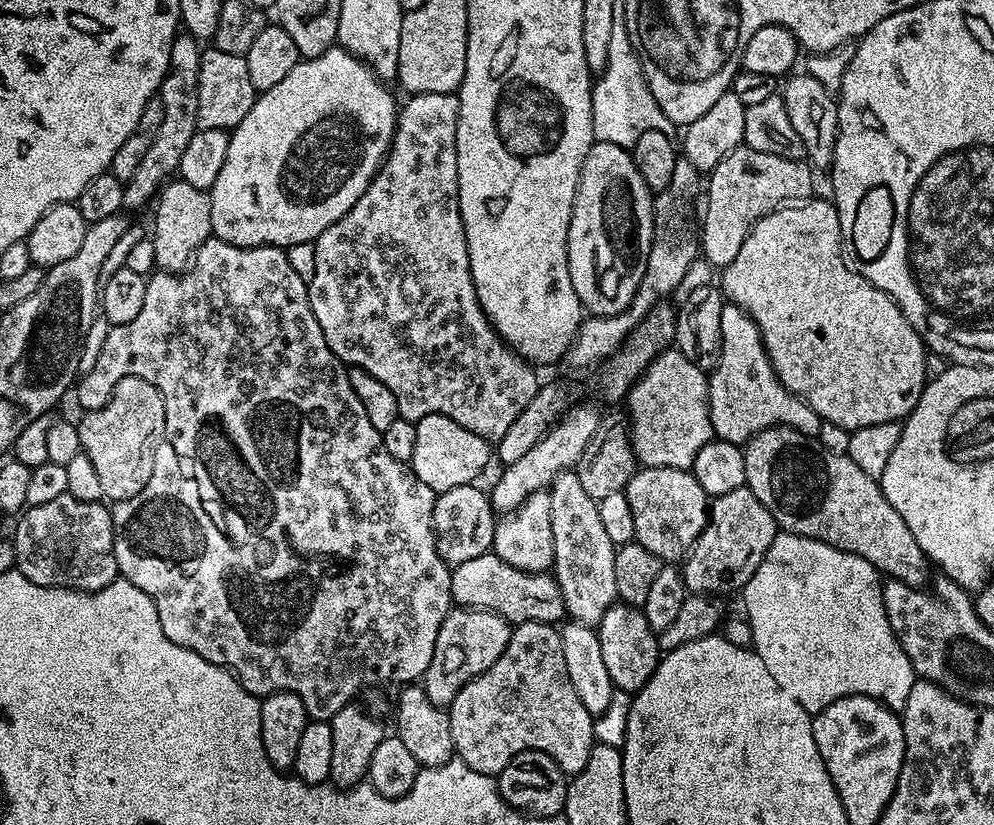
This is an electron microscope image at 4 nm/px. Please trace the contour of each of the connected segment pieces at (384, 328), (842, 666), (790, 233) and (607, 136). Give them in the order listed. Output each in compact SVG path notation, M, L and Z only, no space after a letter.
M443 92L442 94L412 94L407 97L408 101L403 101L402 107L399 109L396 117L396 132L392 135L392 147L388 149L388 155L384 157L384 163L376 172L376 177L370 182L370 186L366 186L366 190L362 194L362 198L358 198L358 202L354 202L354 206L350 206L350 210L346 214L342 214L342 218L338 218L338 222L334 222L325 230L325 232L314 241L316 249L314 250L314 278L307 281L308 297L310 298L310 306L314 310L314 318L318 318L318 326L322 326L322 334L326 338L326 342L330 346L330 350L345 365L361 368L366 370L366 374L374 374L374 378L378 378L378 382L382 382L382 386L390 389L390 394L394 394L394 402L398 402L398 414L402 420L417 421L426 418L430 414L442 414L446 418L454 418L454 422L458 422L458 426L466 426L466 430L470 430L474 434L478 434L483 440L489 442L499 442L506 430L510 430L510 426L514 426L514 418L518 418L518 414L522 414L522 410L526 410L526 405L530 403L530 398L534 398L538 387L536 381L537 369L529 364L527 360L523 360L517 352L505 344L503 338L492 328L492 323L488 320L488 316L482 310L482 306L478 302L478 294L474 290L474 282L470 274L470 254L466 250L466 234L462 226L462 214L460 213L460 203L458 202L458 150L456 149L456 131L458 130L458 110L460 109L459 95Z
M780 530L777 531L774 542L770 542L770 550L766 550L766 558L762 558L758 570L754 570L754 574L745 582L742 595L744 595L744 608L748 611L748 628L752 631L751 647L762 658L762 662L766 662L766 670L770 670L770 674L776 678L780 687L789 696L793 696L809 714L822 711L826 706L830 706L830 702L843 696L869 696L885 704L893 712L903 713L906 698L910 698L910 686L918 677L912 669L910 658L906 658L902 646L896 641L894 630L886 618L881 573L866 558L843 552L824 541Z
M809 198L803 202L793 203L791 206L779 208L777 212L766 214L766 218L759 220L750 230L750 234L746 234L746 242L742 242L742 250L738 250L734 262L730 262L723 268L722 291L731 303L737 304L743 312L747 312L758 326L772 368L786 386L786 390L790 390L795 396L801 396L817 412L821 421L829 420L834 422L834 426L842 426L849 430L862 426L878 426L878 422L903 421L904 417L909 416L914 410L924 385L929 379L926 374L926 358L930 353L924 346L923 336L918 334L918 330L914 330L914 326L910 326L906 314L902 314L902 310L894 303L891 296L887 292L878 290L878 286L874 286L866 278L852 271L844 254L844 239L836 205L827 199L826 201L816 199Z
M623 3L614 6L614 27L610 33L610 48L606 54L604 71L595 77L592 85L592 134L599 142L610 142L614 146L631 149L646 130L658 130L675 137L678 126L662 114L650 86L642 74L642 66L636 57L630 34L626 30Z

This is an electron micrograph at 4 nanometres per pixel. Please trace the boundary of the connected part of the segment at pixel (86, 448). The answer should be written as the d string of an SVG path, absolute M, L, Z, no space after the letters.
M126 377L122 378L120 382L117 383L113 388L112 396L109 401L106 402L101 409L94 409L92 411L85 411L81 415L81 420L78 420L78 427L80 431L80 446L83 455L90 458L90 462L94 462L94 470L98 473L98 479L104 491L105 497L109 501L115 502L117 500L125 500L126 498L134 498L135 496L141 495L145 491L144 488L147 484L151 485L154 480L154 473L158 467L158 461L156 461L156 447L162 444L164 440L164 399L160 391L154 387L150 382L144 381L140 377Z

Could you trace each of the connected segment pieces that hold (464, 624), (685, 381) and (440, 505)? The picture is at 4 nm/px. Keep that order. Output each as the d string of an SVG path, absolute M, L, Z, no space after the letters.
M453 607L438 630L438 638L434 642L434 658L430 658L430 666L424 671L422 677L426 698L430 698L430 702L435 704L450 706L458 690L462 690L466 682L470 682L476 676L481 676L483 672L490 670L490 666L494 666L494 662L498 662L502 650L506 650L506 642L510 642L512 629L513 625L497 612L483 612L481 608Z
M679 350L655 356L626 397L632 449L646 468L691 469L698 450L714 438L708 409L708 376Z
M476 484L454 486L454 490L439 493L432 515L432 533L436 535L436 549L445 564L455 566L478 558L492 547L497 513L492 511L492 502L487 491Z

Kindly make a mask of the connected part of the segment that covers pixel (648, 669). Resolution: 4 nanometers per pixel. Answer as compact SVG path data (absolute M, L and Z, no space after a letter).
M623 602L614 603L606 610L598 631L602 662L606 662L613 689L633 694L639 692L660 665L662 655L657 633L653 632L650 622L646 622L643 611Z

